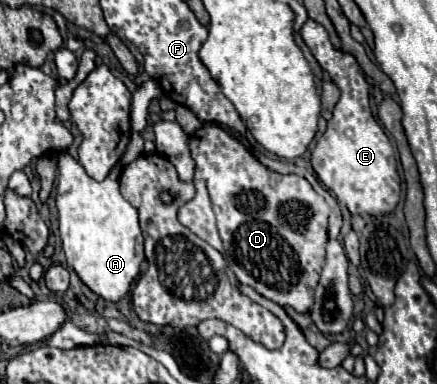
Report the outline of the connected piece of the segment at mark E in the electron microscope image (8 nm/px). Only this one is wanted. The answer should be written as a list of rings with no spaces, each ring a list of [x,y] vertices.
[[[315,20],[305,22],[301,36],[309,46],[311,54],[321,64],[321,68],[341,90],[341,98],[333,110],[333,118],[329,120],[325,134],[319,138],[317,146],[311,152],[311,166],[319,180],[335,194],[339,204],[347,206],[353,216],[387,216],[399,204],[401,178],[397,174],[393,146],[369,110],[369,92],[365,76],[351,54],[333,48],[325,28]]]

